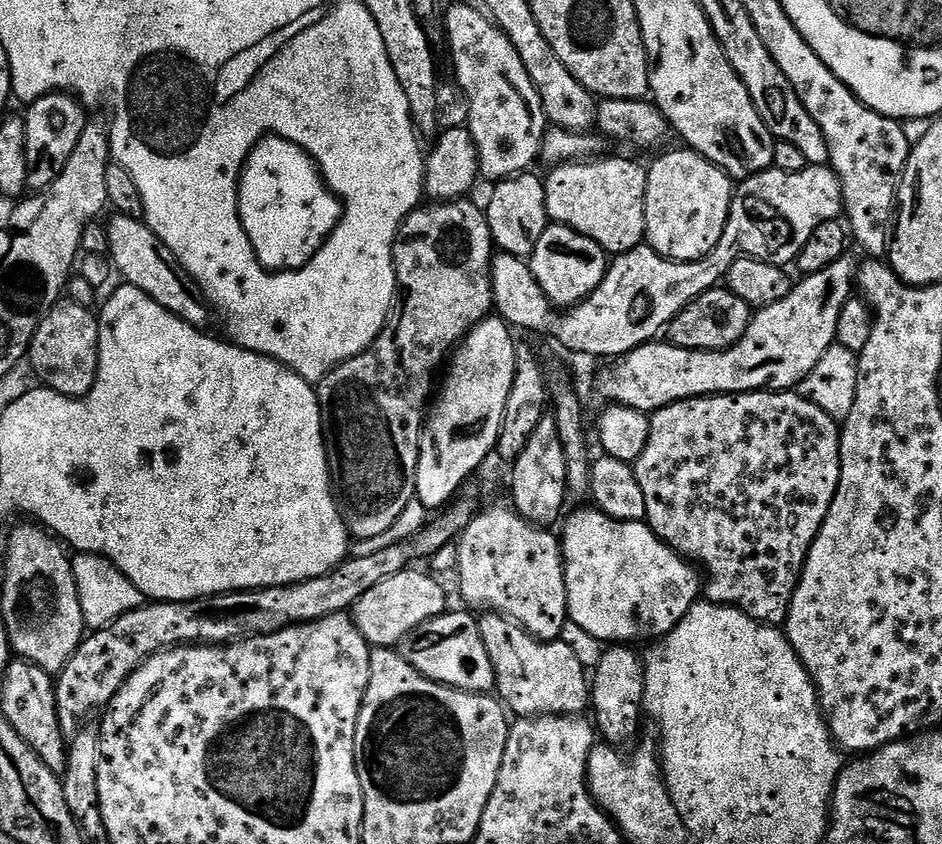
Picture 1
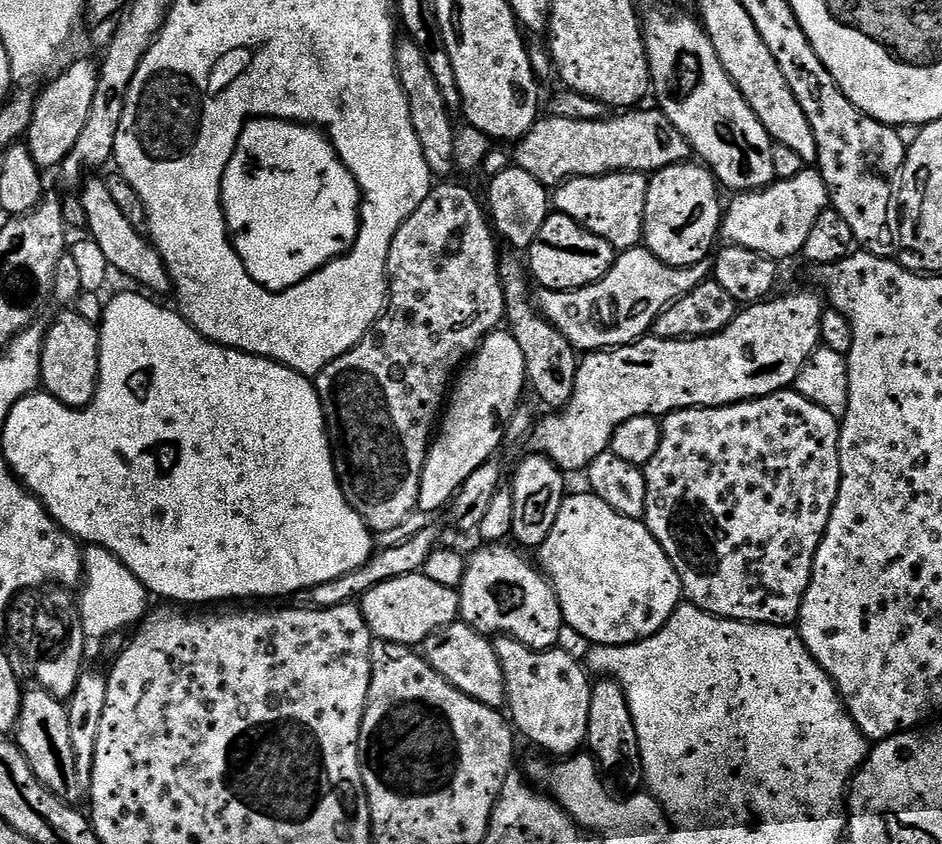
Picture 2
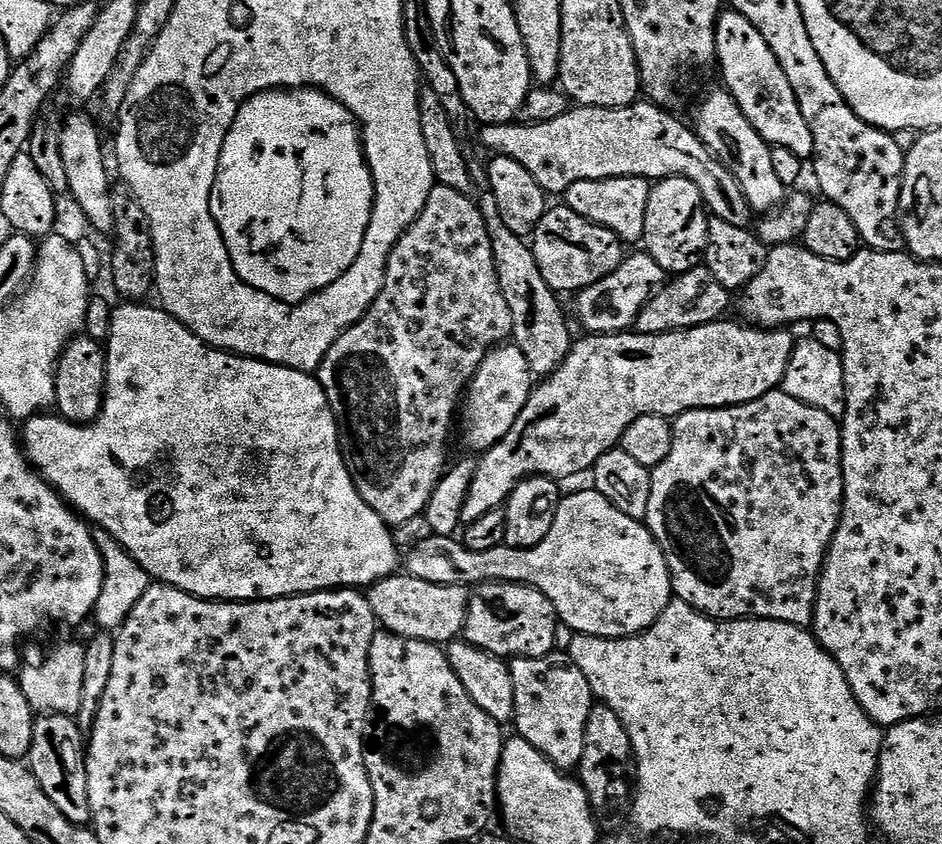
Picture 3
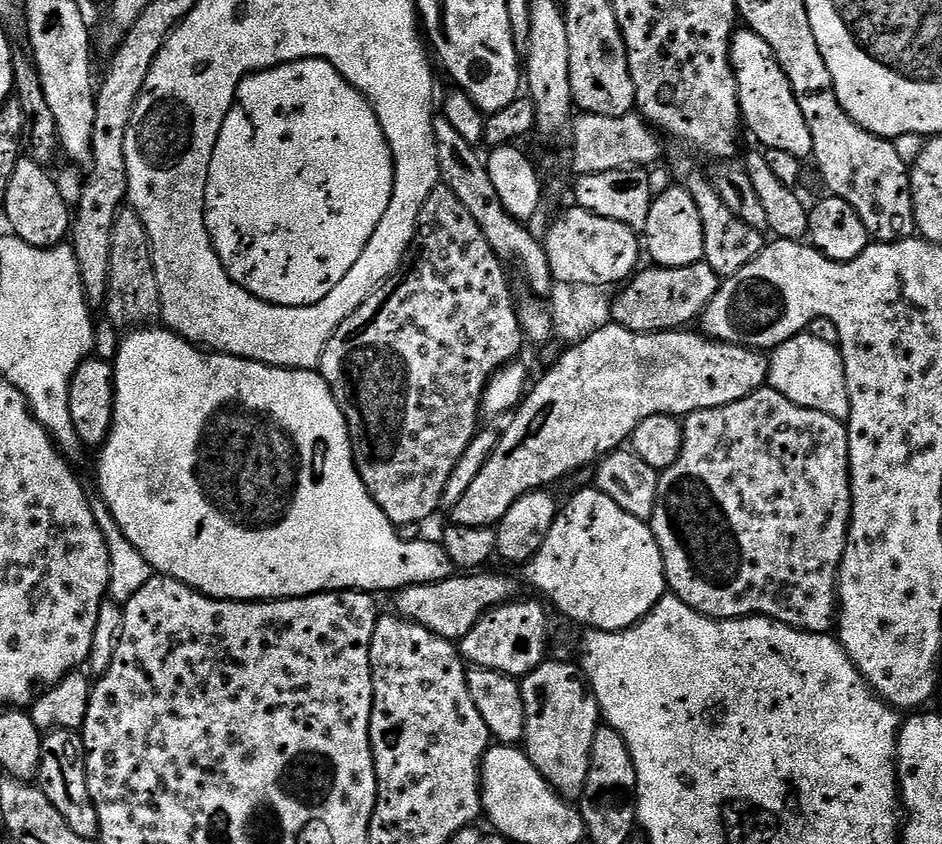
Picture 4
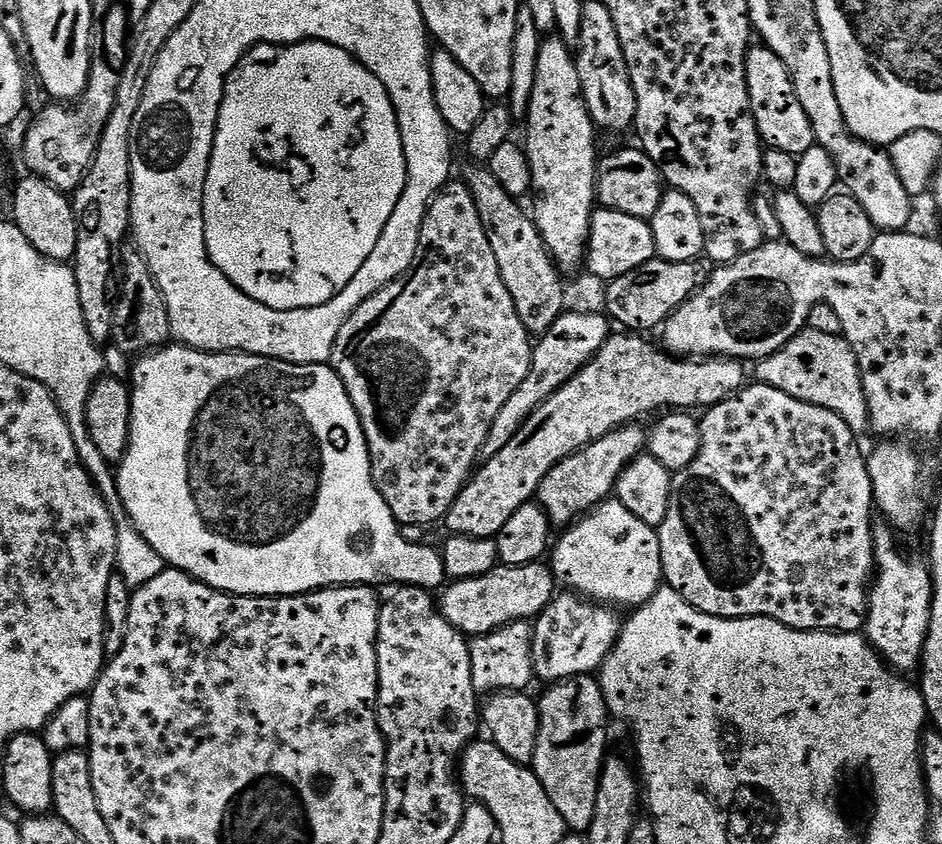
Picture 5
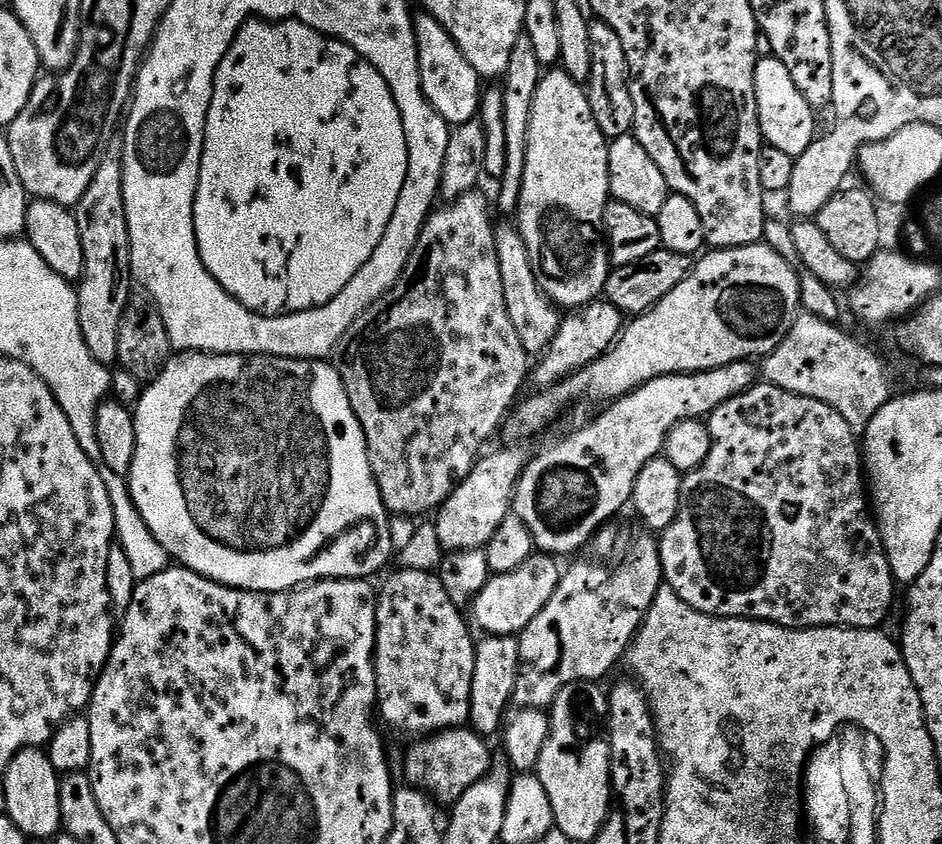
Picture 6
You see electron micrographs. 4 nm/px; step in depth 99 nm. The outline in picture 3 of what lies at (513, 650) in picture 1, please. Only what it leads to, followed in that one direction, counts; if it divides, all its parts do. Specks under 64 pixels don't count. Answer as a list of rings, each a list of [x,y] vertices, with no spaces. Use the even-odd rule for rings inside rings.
[[[564,654],[515,658],[510,667],[514,678],[515,731],[526,738],[534,750],[550,758],[556,768],[579,769],[582,746],[586,746],[586,726],[594,703],[586,674]]]

